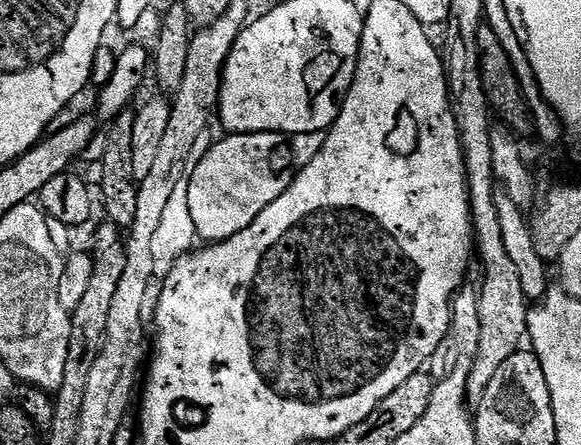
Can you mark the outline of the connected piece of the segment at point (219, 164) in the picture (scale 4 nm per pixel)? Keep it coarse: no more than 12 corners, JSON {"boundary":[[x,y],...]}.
{"boundary":[[277,131],[228,134],[185,185],[208,244],[241,233],[291,183]]}

